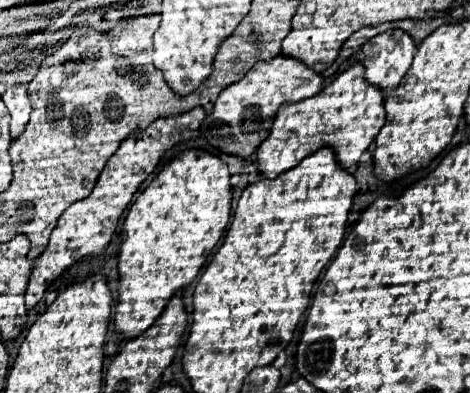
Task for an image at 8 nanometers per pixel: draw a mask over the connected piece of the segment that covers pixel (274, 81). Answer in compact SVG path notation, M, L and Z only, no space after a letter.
M278 54L272 60L258 60L238 84L230 84L224 88L214 104L212 114L206 116L204 124L200 126L202 136L218 148L228 154L248 158L256 152L256 148L262 144L264 138L268 138L274 116L280 106L294 104L304 98L310 98L322 90L322 78L318 72L310 70L300 60L294 60L290 56Z

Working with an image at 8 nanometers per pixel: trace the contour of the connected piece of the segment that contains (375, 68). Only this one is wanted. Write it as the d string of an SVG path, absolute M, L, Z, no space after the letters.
M400 28L386 30L370 38L360 52L360 62L366 68L366 80L382 90L396 88L408 72L414 58L416 42Z

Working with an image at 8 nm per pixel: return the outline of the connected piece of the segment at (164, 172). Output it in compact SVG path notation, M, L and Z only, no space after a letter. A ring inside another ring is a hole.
M196 148L184 150L170 158L154 176L154 180L136 196L122 226L122 246L118 256L118 270L120 270L120 286L118 286L118 304L114 314L116 330L122 332L126 338L134 338L142 334L148 326L164 310L170 296L188 286L208 256L212 254L214 246L222 238L232 208L232 186L230 186L230 170L228 166L210 152L202 152Z

